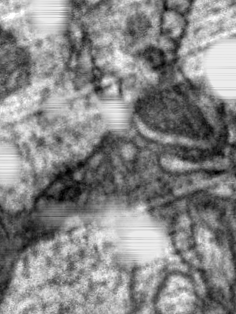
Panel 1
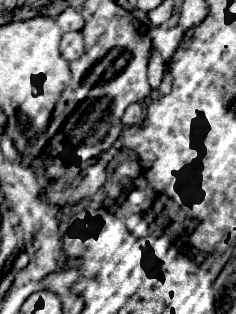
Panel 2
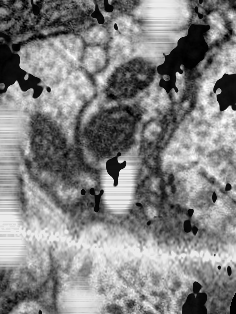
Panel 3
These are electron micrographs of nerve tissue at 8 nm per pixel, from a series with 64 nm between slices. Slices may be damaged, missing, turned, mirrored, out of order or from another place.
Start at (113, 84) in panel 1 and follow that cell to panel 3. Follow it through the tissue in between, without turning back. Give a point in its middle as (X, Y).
(151, 133)

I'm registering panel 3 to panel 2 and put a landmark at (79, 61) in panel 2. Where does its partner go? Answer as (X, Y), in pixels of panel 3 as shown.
(102, 74)

